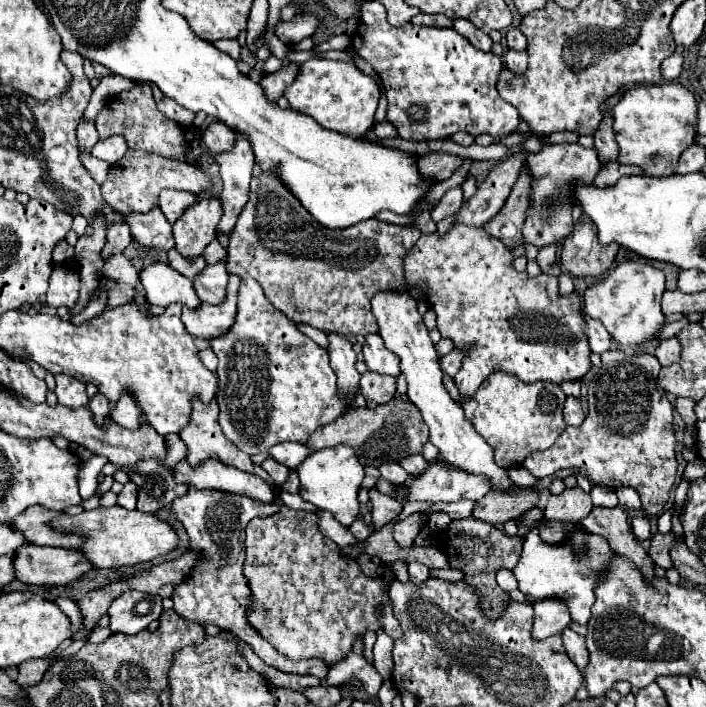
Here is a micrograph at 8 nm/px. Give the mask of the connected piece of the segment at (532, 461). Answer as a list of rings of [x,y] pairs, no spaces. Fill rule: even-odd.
[[[622,350],[602,354],[602,366],[588,384],[588,414],[576,428],[566,428],[548,450],[530,452],[522,466],[538,476],[552,476],[562,468],[586,470],[594,484],[620,488],[632,486],[642,498],[642,508],[654,516],[664,510],[676,480],[676,438],[672,432],[672,404],[658,384],[660,362],[654,354],[628,356]]]

